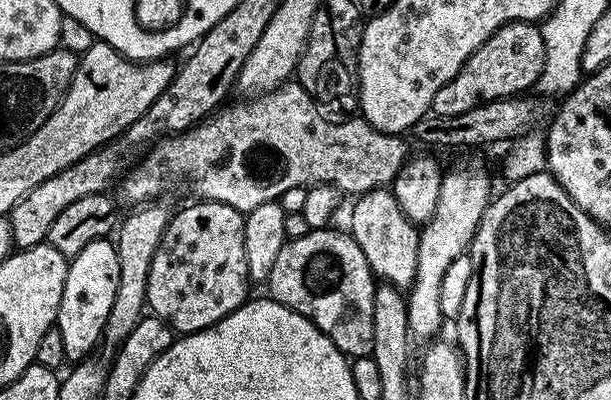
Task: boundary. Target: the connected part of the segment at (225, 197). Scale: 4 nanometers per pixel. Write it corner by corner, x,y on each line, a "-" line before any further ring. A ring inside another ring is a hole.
284,81
274,91
266,91
243,102
247,103
235,103
232,107
224,106
216,110
189,131
158,140
146,152
148,155
139,164
136,162
130,168
131,172
126,172
128,175
123,183
123,191
128,201
135,203
131,205
150,204
160,198
162,191
175,191
183,186
191,187
192,193
200,200
224,203
244,213
257,209
257,205
276,202
280,195
294,186
310,188
316,184
331,184
340,193
358,197
374,187
387,187
394,183
397,173
409,157
402,136
378,131
362,117
347,119
344,123
330,123
322,119
316,100
297,81
-
262,151
271,158
275,166
272,171
255,171
251,164
251,155
259,155

